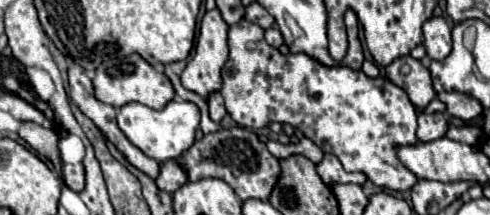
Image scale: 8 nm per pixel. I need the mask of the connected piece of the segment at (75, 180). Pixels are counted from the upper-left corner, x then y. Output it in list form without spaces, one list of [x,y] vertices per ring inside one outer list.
[[[64,164],[64,182],[70,190],[82,192],[84,188],[84,166],[82,164]]]

